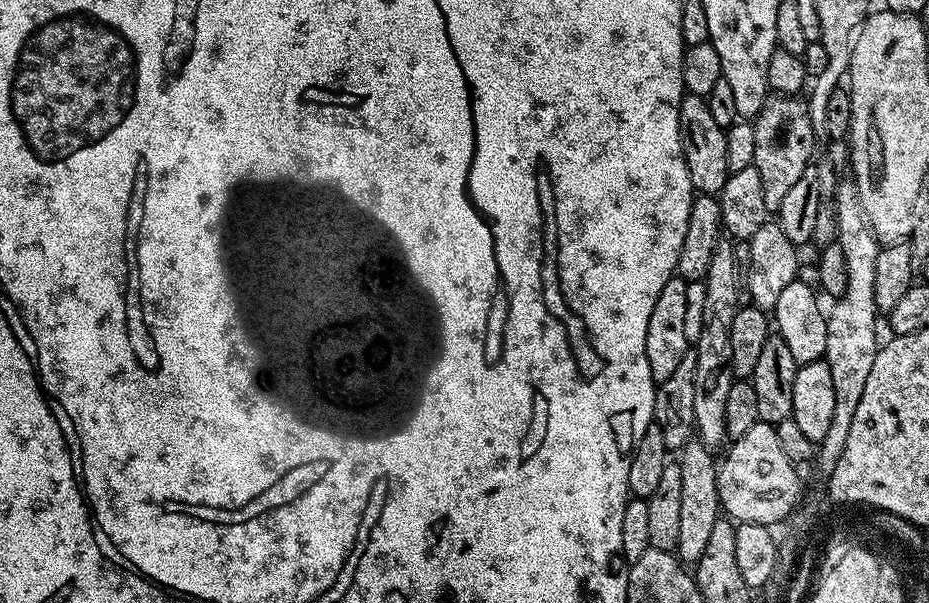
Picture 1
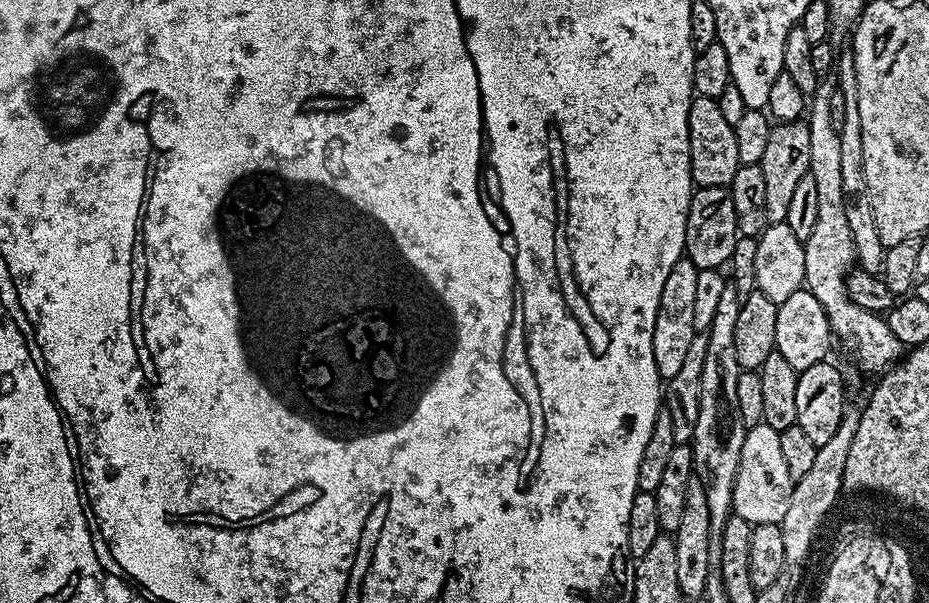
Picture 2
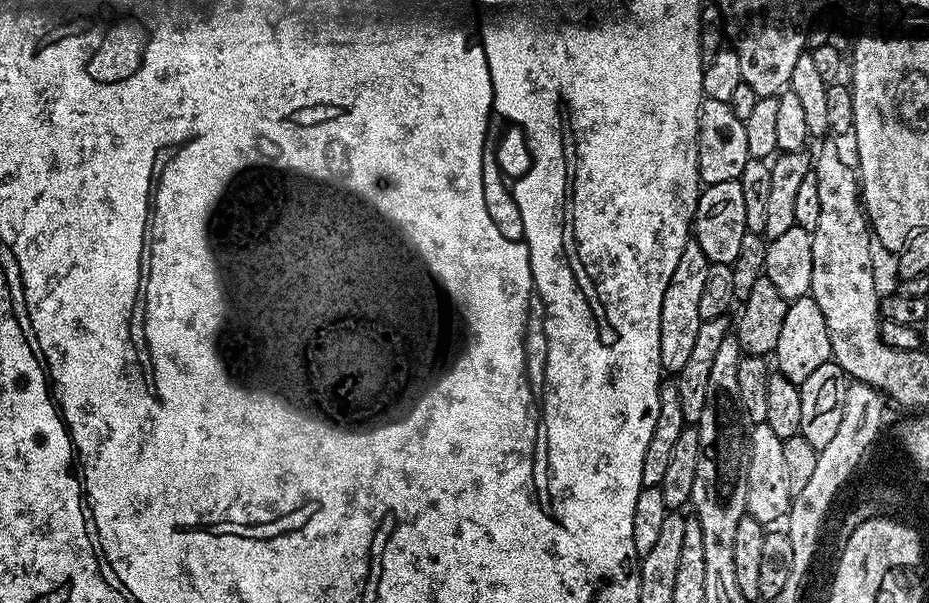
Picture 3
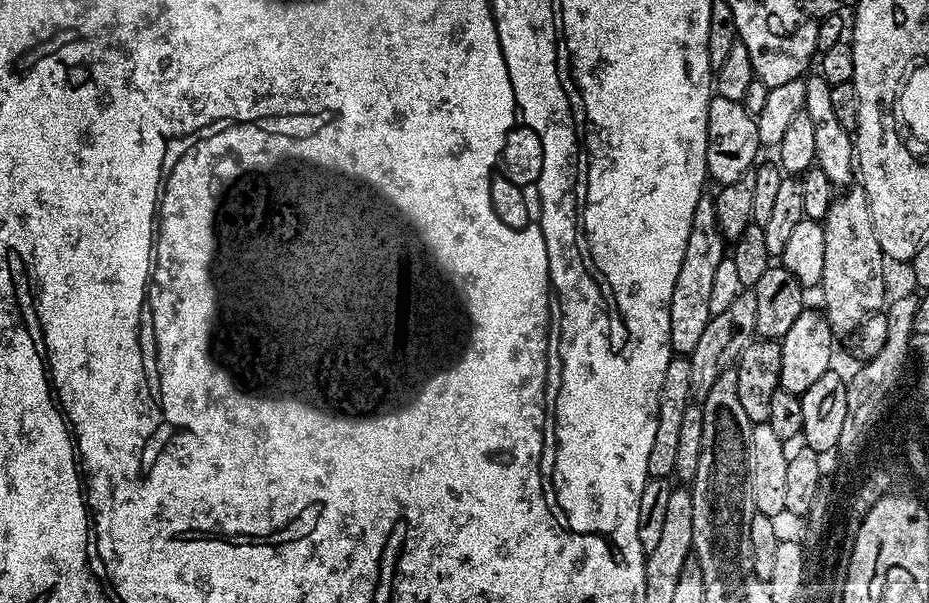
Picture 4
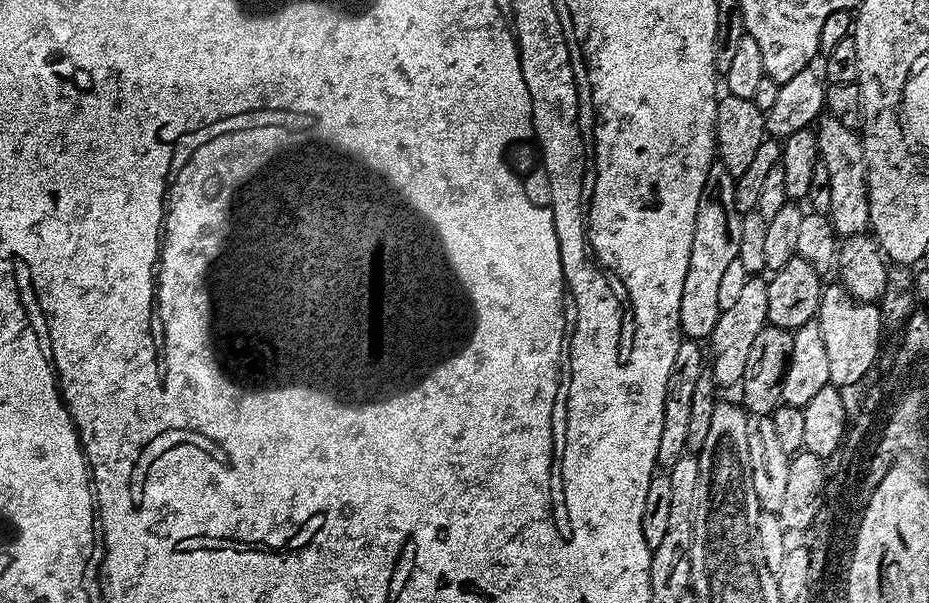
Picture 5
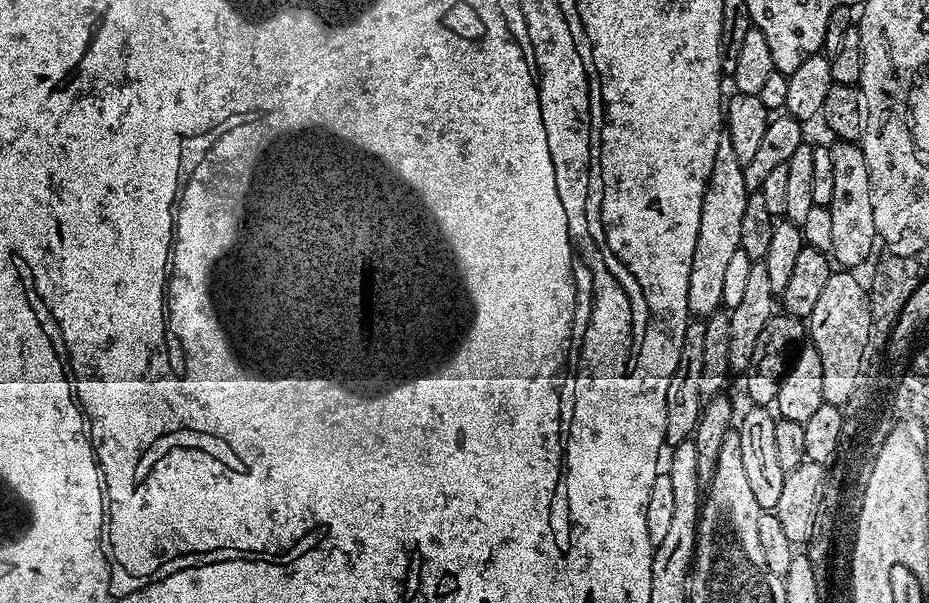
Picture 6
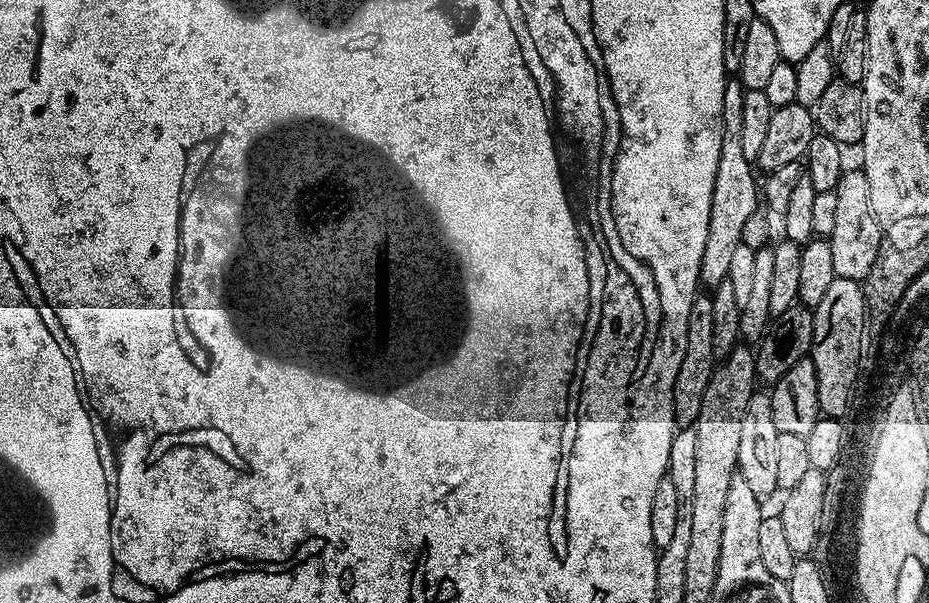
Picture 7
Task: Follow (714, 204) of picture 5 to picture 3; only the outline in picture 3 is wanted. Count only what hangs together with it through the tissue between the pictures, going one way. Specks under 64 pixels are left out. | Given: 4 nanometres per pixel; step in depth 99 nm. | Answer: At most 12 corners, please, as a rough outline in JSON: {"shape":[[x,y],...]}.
{"shape":[[696,239],[662,298],[660,366],[690,359],[709,262]]}

